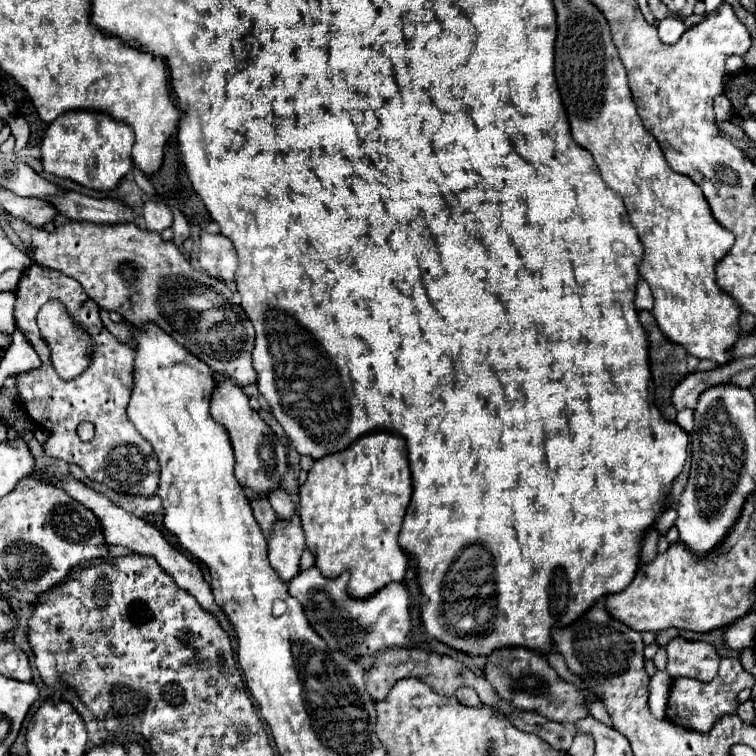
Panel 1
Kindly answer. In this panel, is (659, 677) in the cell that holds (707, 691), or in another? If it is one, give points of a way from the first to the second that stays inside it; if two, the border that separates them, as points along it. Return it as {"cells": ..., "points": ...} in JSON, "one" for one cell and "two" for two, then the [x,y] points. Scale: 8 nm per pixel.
{"cells":"two","points":[[666,717],[666,708],[670,697],[673,679]]}

